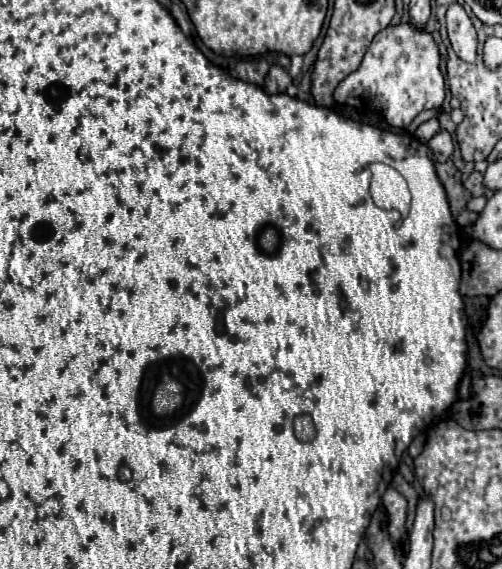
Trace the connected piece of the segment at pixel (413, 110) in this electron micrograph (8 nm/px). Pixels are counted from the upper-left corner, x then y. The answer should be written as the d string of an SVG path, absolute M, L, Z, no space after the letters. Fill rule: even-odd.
M398 24L380 30L360 68L347 76L334 90L334 100L357 109L378 110L394 128L408 128L424 110L440 108L444 102L444 78L440 72L440 54L428 32L418 32L412 24Z

